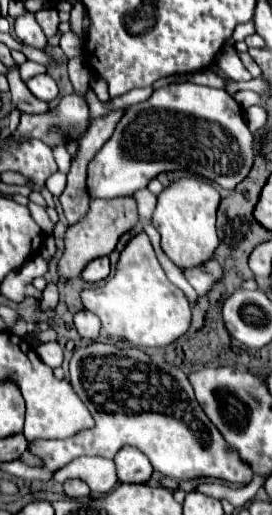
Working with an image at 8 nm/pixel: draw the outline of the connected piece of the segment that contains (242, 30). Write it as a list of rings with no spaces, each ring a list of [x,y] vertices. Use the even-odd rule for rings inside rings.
[[[249,21],[244,24],[239,24],[235,27],[235,33],[233,33],[233,41],[243,41],[245,37],[255,33],[255,27],[253,21]]]

